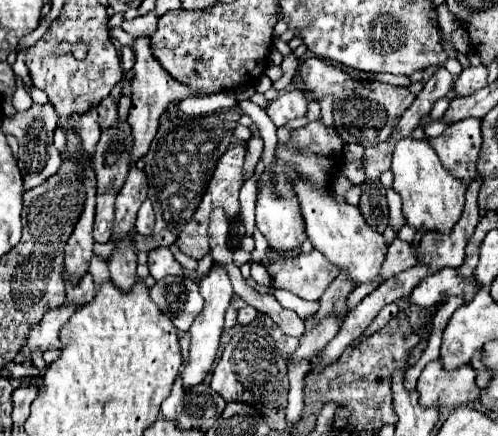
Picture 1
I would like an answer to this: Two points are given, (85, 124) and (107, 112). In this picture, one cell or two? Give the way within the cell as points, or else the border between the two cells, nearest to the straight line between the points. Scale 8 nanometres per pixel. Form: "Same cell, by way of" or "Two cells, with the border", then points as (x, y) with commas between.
Two cells, with the border (96, 108), (96, 116), (98, 118), (98, 124), (102, 132)

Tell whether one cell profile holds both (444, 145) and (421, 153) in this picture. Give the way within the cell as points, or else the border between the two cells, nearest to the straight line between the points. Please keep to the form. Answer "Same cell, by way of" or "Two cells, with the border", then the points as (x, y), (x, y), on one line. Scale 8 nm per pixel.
Two cells, with the border (428, 138), (431, 147), (439, 156), (441, 165), (451, 175), (459, 179), (460, 182), (463, 182), (466, 188)

